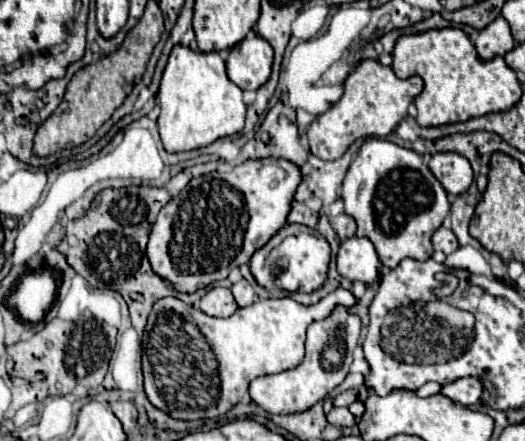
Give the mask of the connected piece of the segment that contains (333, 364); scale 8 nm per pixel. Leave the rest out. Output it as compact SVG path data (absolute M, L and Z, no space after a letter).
M344 305L334 307L334 311L326 319L314 321L308 327L306 355L298 367L274 375L264 375L250 383L252 401L256 401L268 413L278 413L278 415L304 411L312 407L346 379L360 329L362 329L362 321L356 313L350 313L350 309Z

